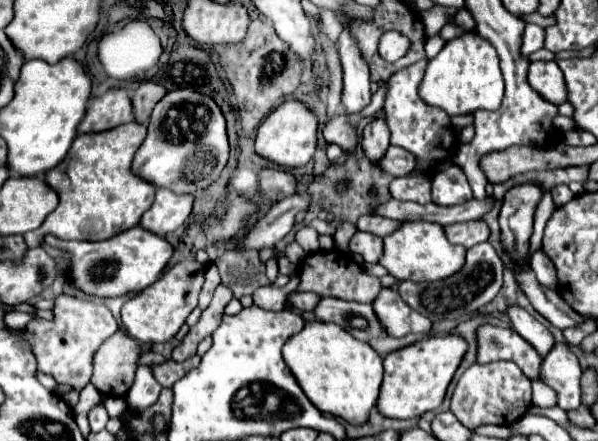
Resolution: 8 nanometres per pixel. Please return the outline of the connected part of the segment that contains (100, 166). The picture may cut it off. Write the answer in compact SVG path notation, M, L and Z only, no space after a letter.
M132 121L102 133L76 135L70 147L72 155L68 155L70 163L62 161L58 167L46 173L46 183L56 189L56 193L60 195L60 203L46 217L40 229L24 235L26 245L36 247L46 233L52 233L60 239L102 241L138 225L144 211L152 207L156 195L156 187L152 183L132 173L134 153L146 139L146 133L146 125Z

